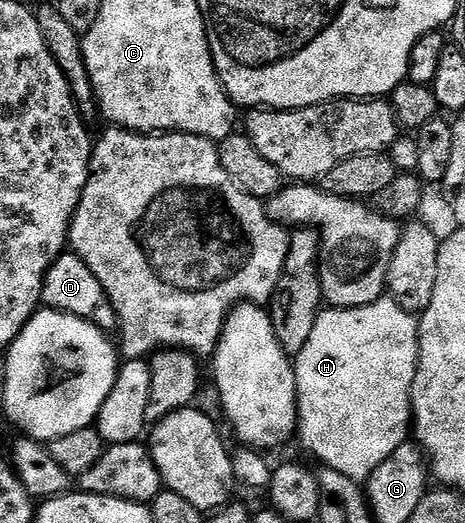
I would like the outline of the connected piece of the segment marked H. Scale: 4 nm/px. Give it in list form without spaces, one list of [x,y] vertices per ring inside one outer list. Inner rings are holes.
[[[382,298],[376,300],[374,304],[368,304],[362,308],[329,308],[322,311],[317,317],[315,326],[311,330],[311,338],[307,338],[307,346],[303,346],[301,352],[296,353],[295,356],[295,371],[297,374],[297,430],[296,435],[301,436],[301,444],[318,460],[318,465],[330,468],[331,470],[339,470],[339,474],[343,474],[347,478],[356,480],[358,482],[368,481],[369,476],[375,471],[379,470],[379,466],[383,466],[383,462],[387,462],[387,458],[391,458],[391,454],[395,454],[395,450],[399,450],[401,444],[406,443],[411,436],[411,421],[413,419],[413,383],[415,382],[415,374],[417,373],[417,359],[419,358],[419,320],[414,313],[403,310],[391,298]]]

